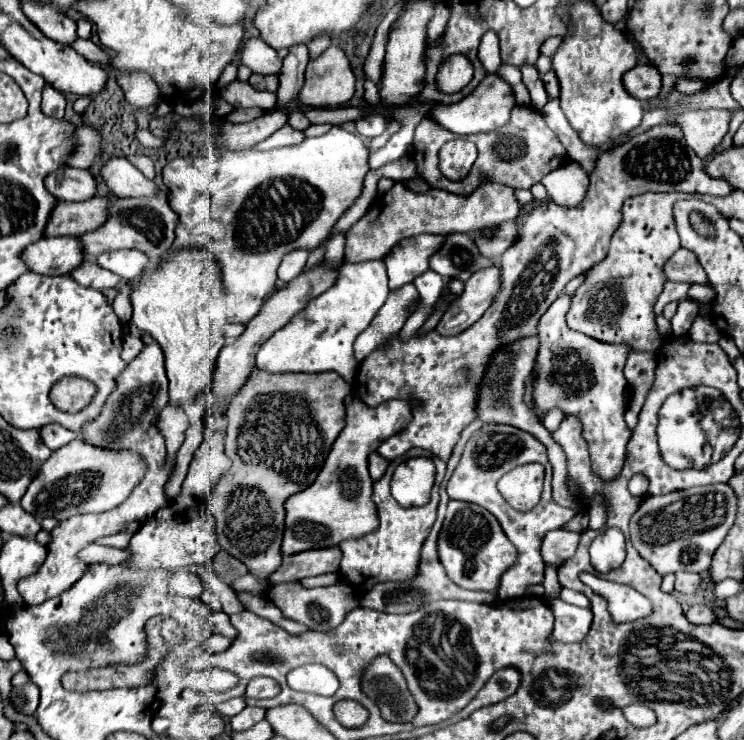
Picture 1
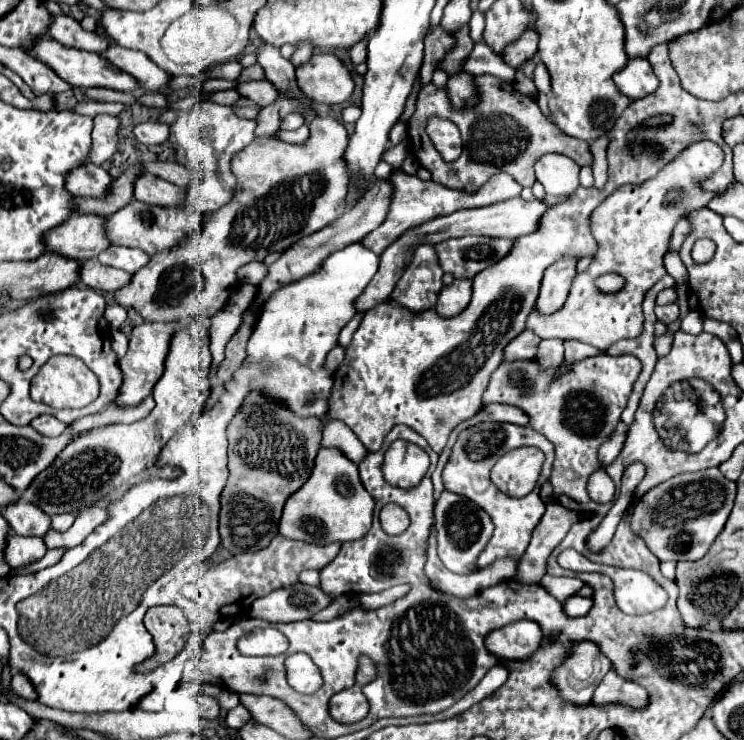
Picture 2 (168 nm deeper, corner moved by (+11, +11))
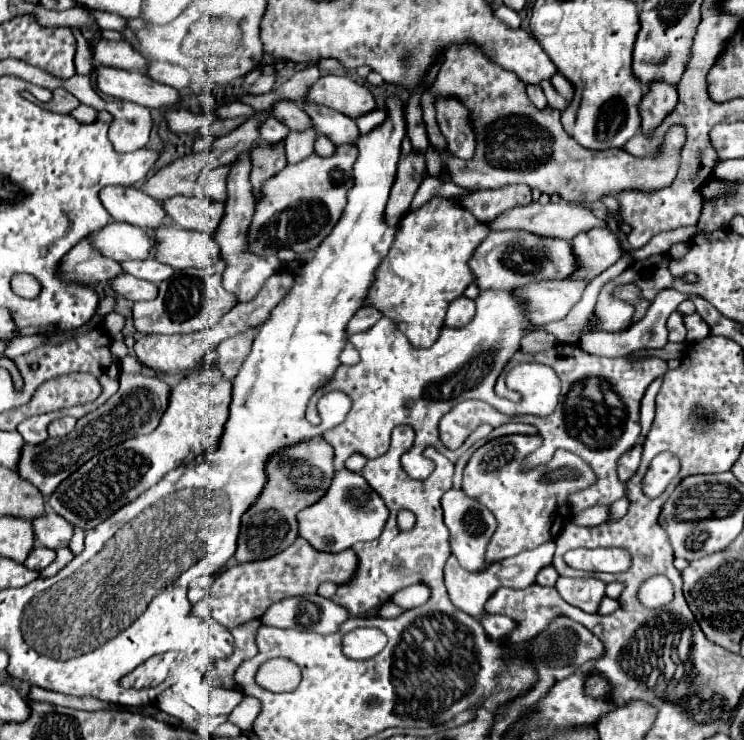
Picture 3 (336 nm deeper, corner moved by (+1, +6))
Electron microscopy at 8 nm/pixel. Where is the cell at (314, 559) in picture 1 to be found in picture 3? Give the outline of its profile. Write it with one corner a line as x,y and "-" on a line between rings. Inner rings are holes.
297,538
287,550
265,558
265,560
255,560
255,562
245,562
237,564
233,568
227,568
219,576
215,576
215,582
211,584
207,596
193,606
193,614
201,618
213,618
225,628
235,628
247,620
261,618
263,612
287,598
287,596
299,596
299,594
315,594
317,586
321,582
335,582
343,584
347,578
353,576
357,566
357,556
353,550
343,550
343,552
319,552
313,550
313,546
305,538

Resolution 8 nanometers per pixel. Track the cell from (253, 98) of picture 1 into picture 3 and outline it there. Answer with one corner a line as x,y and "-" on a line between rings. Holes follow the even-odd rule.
277,100
273,106
271,106
271,114
283,122
289,130
305,130
311,126
311,120
309,116
301,110
301,106
293,100

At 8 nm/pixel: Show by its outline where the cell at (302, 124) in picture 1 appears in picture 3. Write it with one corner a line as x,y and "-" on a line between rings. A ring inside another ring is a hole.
303,130
303,132
289,132
289,136
285,138
285,152
287,152
287,162
295,164
301,162
303,158
307,158
313,152
313,142
317,138
317,132
311,130

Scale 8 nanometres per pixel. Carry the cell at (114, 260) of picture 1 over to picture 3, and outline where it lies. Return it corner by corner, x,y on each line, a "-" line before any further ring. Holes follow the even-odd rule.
153,258
121,262
121,266
123,266
123,270
127,274
133,274
133,276
143,278
143,280
149,280
153,284
159,284
159,282
163,282
165,278
169,278
173,274
173,268
171,266
161,264
161,262
155,262

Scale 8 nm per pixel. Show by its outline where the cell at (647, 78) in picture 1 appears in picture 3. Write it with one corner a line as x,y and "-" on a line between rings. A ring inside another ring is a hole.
651,82
651,86
647,86
647,92
639,102
643,132
651,132
657,124
661,124
661,120
675,108
675,104
675,86
667,86
665,82

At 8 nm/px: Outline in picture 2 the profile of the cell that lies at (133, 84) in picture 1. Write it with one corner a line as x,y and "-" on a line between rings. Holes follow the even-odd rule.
111,45
105,53
101,53
101,57
111,61
115,67
121,67
121,71
131,73
145,91
159,91
171,79
159,65
155,65
145,53
139,51

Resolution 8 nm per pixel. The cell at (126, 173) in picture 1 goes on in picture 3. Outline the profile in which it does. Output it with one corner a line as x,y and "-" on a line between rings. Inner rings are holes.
175,196
163,202
163,210
177,226
185,230
199,230
213,236
223,216
223,202
197,196

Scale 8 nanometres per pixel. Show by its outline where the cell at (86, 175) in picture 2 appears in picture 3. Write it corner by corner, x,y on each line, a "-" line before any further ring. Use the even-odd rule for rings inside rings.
105,186
99,192
105,210
119,222
127,222
141,228
157,228
165,222
161,202
143,194
133,186

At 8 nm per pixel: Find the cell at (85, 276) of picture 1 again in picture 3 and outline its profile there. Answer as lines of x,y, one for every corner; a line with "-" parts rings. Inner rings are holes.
119,274
111,280
111,290
127,300
153,300
157,296
157,286
147,282
147,280
141,280
141,278
135,278
131,274

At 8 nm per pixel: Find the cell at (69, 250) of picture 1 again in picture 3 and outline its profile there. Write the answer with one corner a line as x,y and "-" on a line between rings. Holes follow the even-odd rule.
109,222
103,226
103,230
91,234
89,240
95,250
117,262
151,256
151,238
147,230
131,226
127,222

